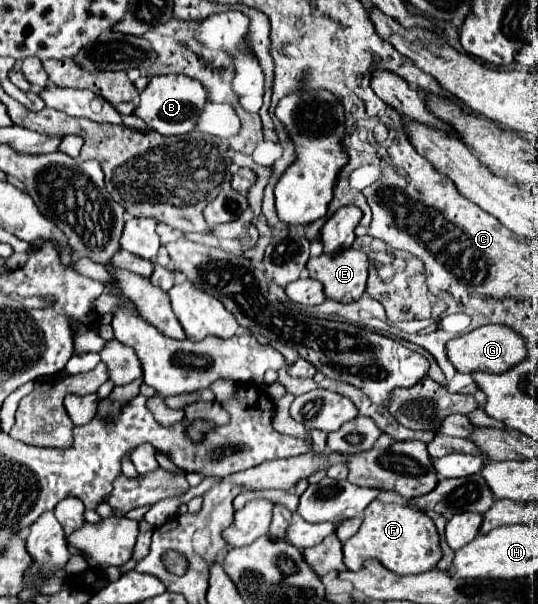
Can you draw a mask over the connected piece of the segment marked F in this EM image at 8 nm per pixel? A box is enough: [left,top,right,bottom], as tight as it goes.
[343,500,443,574]

